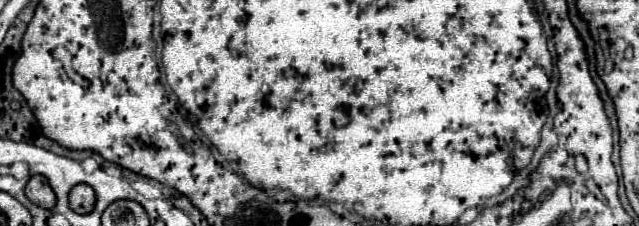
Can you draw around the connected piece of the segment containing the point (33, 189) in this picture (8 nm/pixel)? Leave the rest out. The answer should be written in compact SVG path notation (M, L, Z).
M31 175L25 187L25 195L29 201L33 201L43 209L51 209L55 205L55 193L43 175Z

